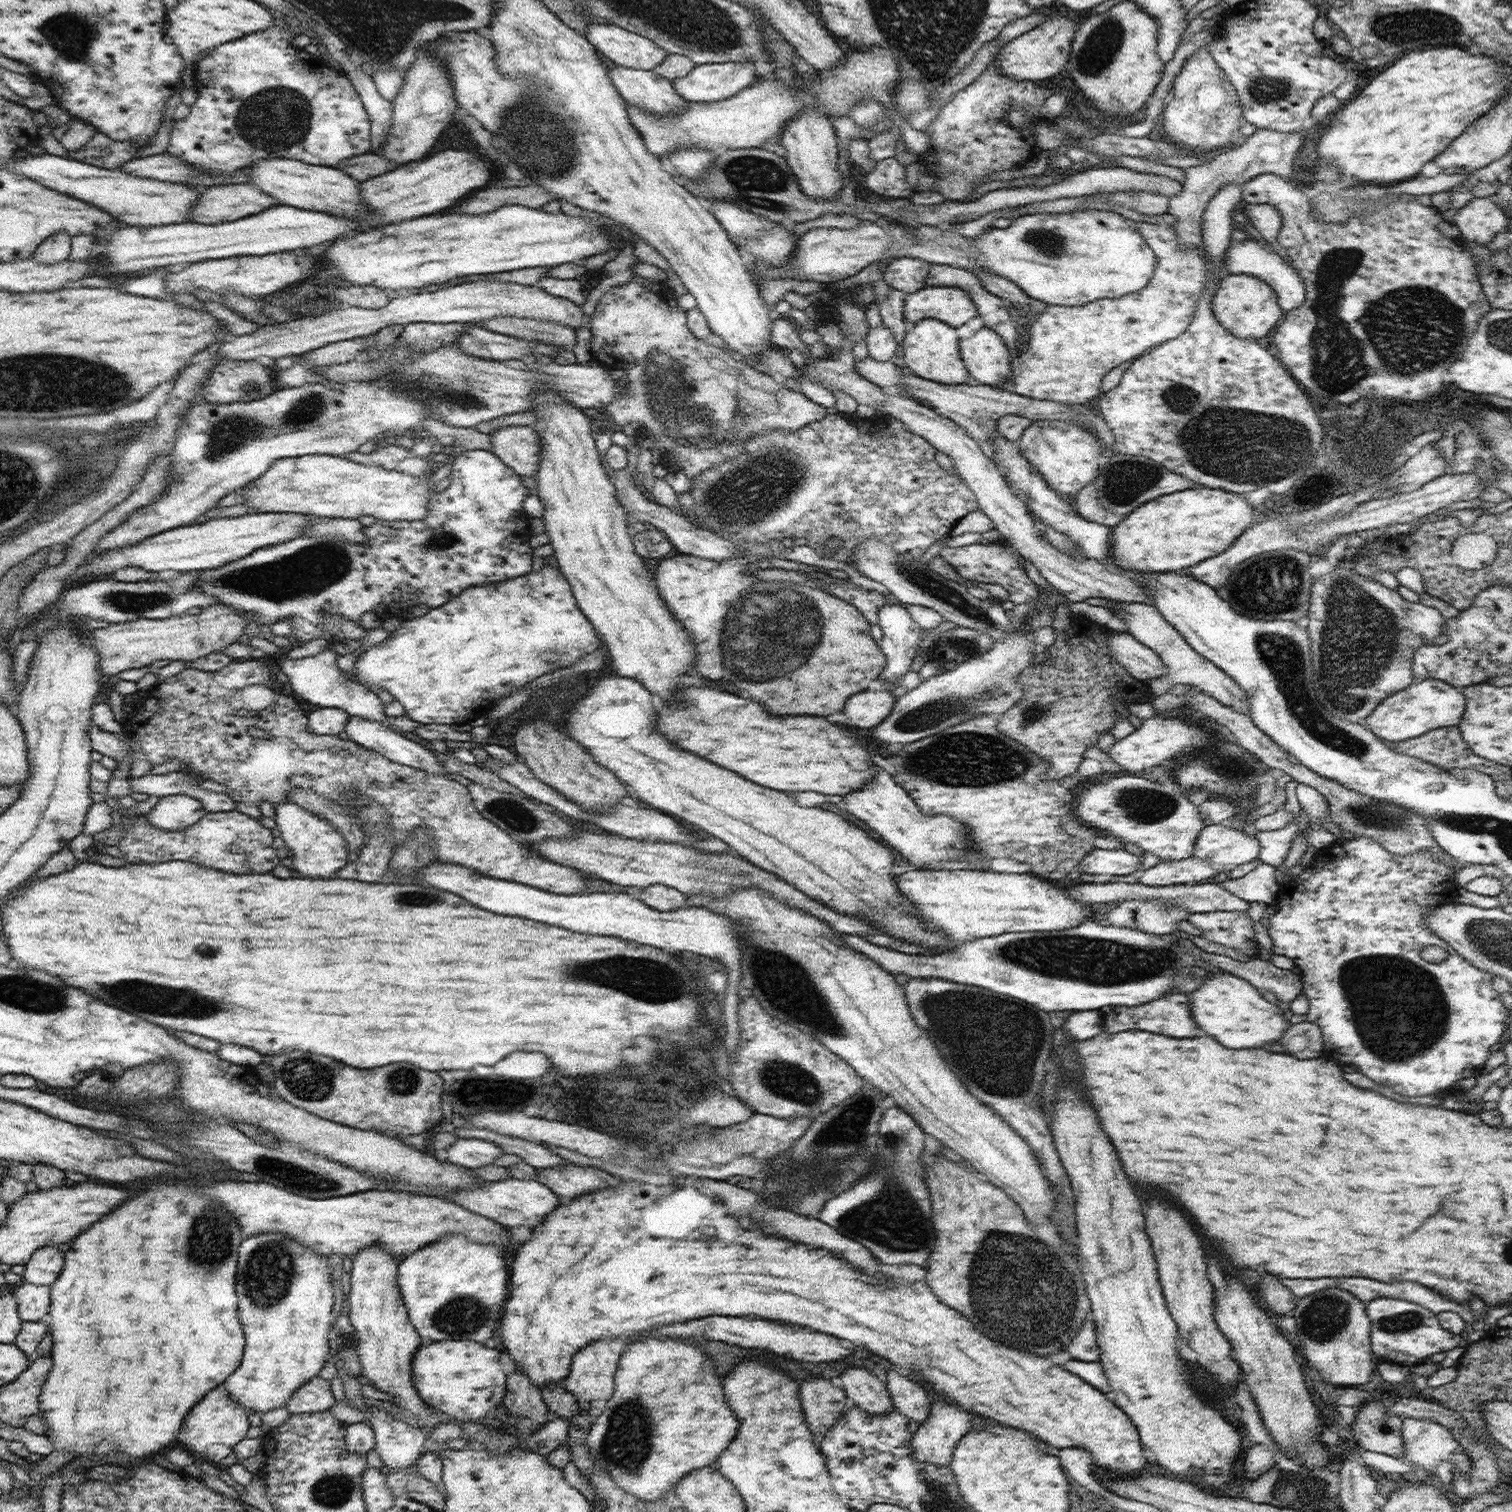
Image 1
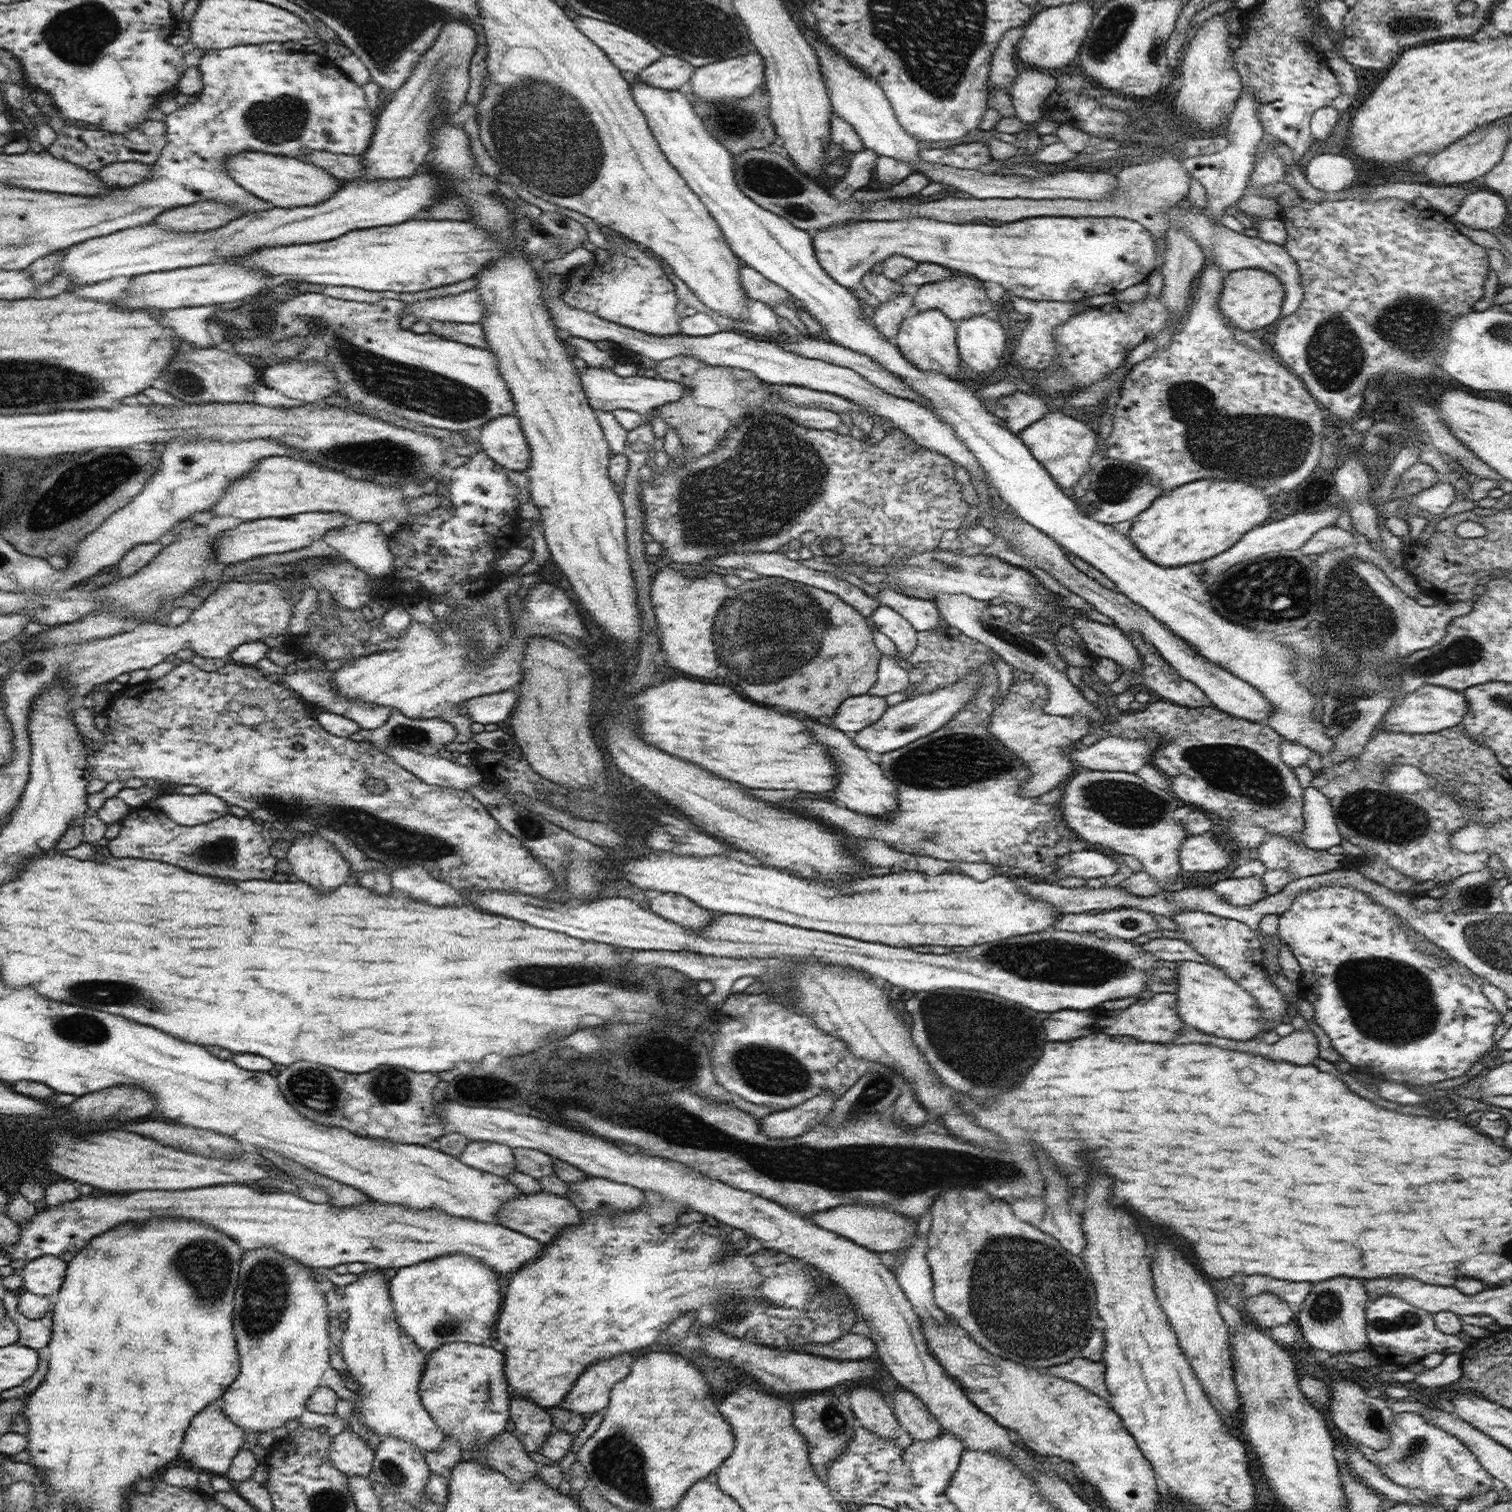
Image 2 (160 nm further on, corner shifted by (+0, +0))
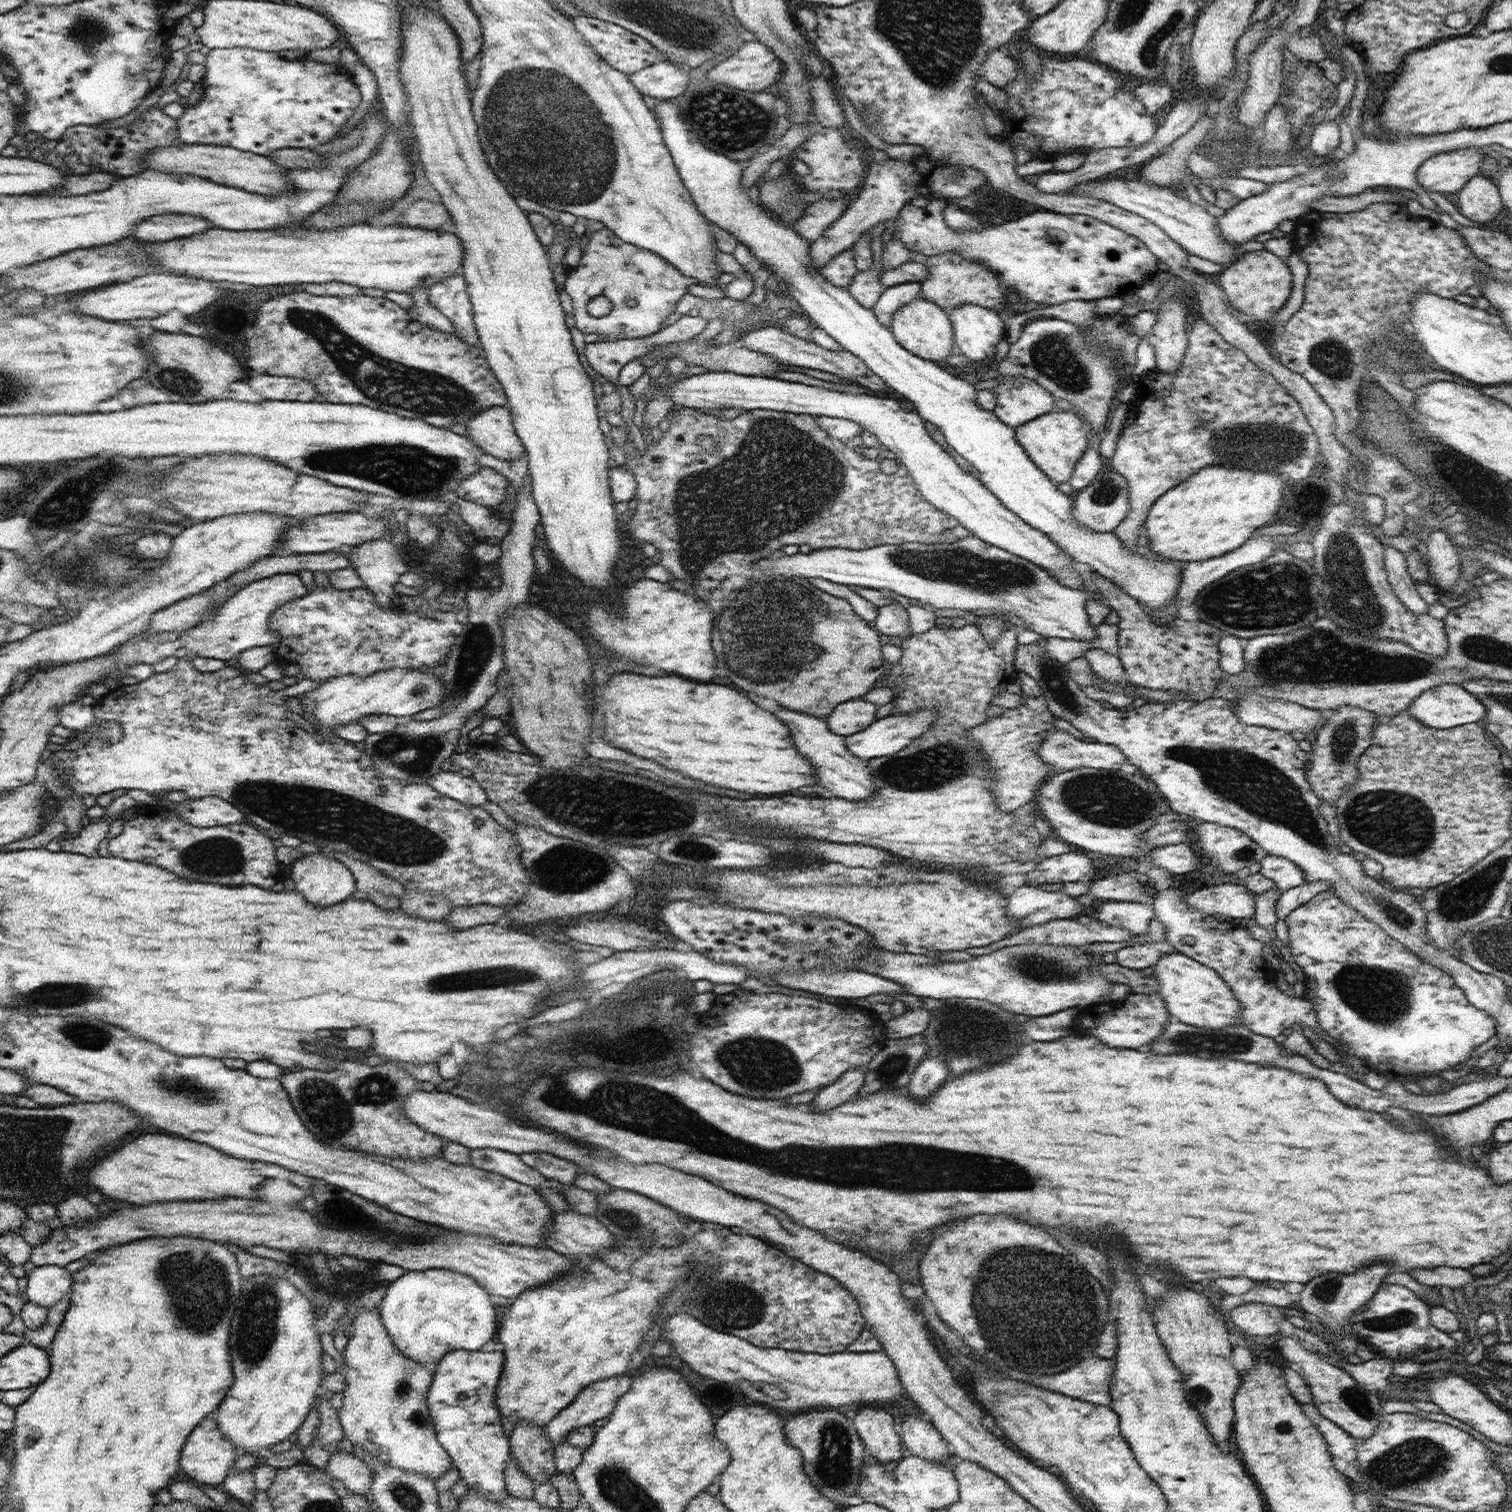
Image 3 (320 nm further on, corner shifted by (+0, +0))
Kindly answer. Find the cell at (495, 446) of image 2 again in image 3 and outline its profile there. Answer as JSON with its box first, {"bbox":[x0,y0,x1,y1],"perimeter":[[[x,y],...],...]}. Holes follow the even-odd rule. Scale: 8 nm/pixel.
{"bbox":[467,406,525,462],"perimeter":[[[491,406],[473,416],[467,424],[470,439],[484,453],[504,462],[525,456],[525,448],[515,433],[508,407]]]}

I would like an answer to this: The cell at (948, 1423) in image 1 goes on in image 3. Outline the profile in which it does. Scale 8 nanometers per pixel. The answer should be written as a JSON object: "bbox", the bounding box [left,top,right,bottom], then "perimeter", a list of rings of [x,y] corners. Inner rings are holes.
{"bbox":[893,1453,959,1511],"perimeter":[[[905,1453],[893,1471],[897,1493],[903,1496],[903,1501],[917,1511],[947,1509],[959,1499],[959,1486],[957,1478],[954,1476],[953,1458],[954,1455],[947,1462],[930,1462],[919,1456],[913,1456],[911,1453]]]}

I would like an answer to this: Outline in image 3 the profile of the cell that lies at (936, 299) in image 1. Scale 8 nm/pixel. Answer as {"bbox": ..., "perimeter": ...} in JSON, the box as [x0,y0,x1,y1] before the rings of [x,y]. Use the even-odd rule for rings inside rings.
{"bbox":[920,252,1005,314],"perimeter":[[[949,252],[929,256],[924,263],[927,277],[921,282],[920,297],[935,302],[951,314],[951,310],[964,303],[976,303],[987,309],[994,308],[1005,300],[1002,283],[998,276],[981,262],[964,258],[960,253]]]}

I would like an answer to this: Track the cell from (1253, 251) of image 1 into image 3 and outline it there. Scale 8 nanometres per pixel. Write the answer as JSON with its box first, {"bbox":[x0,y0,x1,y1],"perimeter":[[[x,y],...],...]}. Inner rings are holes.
{"bbox":[1066,174,1241,266],"perimeter":[[[1118,174],[1081,182],[1069,188],[1066,193],[1096,197],[1124,208],[1124,210],[1134,212],[1134,214],[1139,214],[1160,227],[1189,254],[1206,258],[1216,264],[1230,266],[1241,256],[1236,254],[1236,246],[1240,244],[1228,242],[1220,233],[1218,218],[1214,218],[1204,207],[1190,202],[1186,196],[1171,191],[1169,187],[1150,185],[1142,180],[1123,179],[1122,175]]]}

